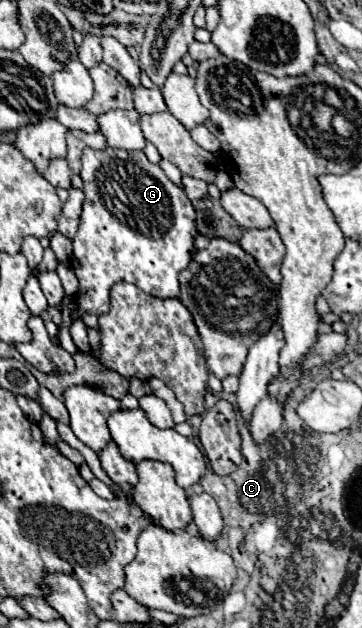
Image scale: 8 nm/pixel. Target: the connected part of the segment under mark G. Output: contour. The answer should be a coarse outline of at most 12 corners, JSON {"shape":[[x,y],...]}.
{"shape":[[82,152],[74,318],[176,298],[196,212],[144,152]]}

